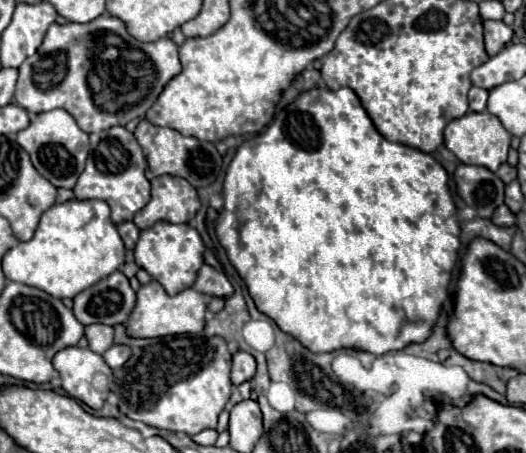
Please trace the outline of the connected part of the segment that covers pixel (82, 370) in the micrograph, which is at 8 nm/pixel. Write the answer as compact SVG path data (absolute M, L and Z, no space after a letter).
M65 347L53 357L53 367L59 371L69 397L91 409L103 407L109 395L111 367L99 353L81 347Z

